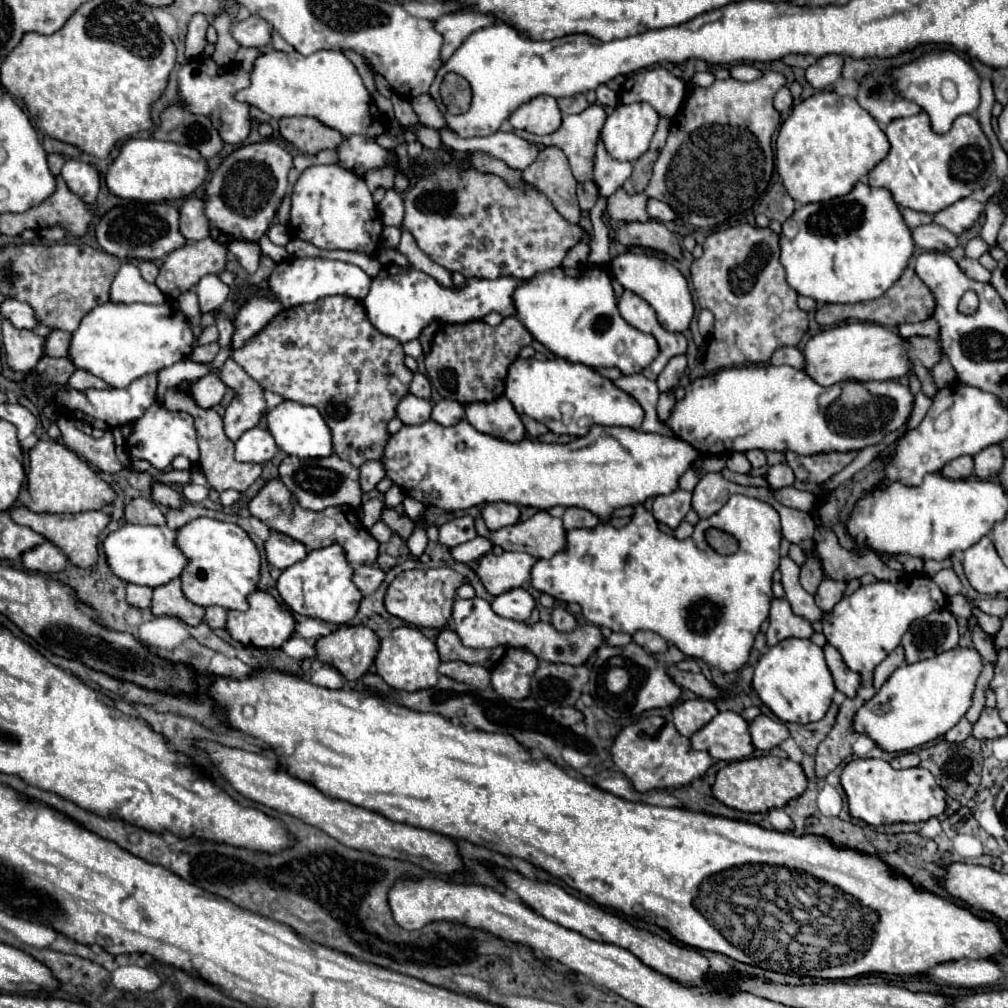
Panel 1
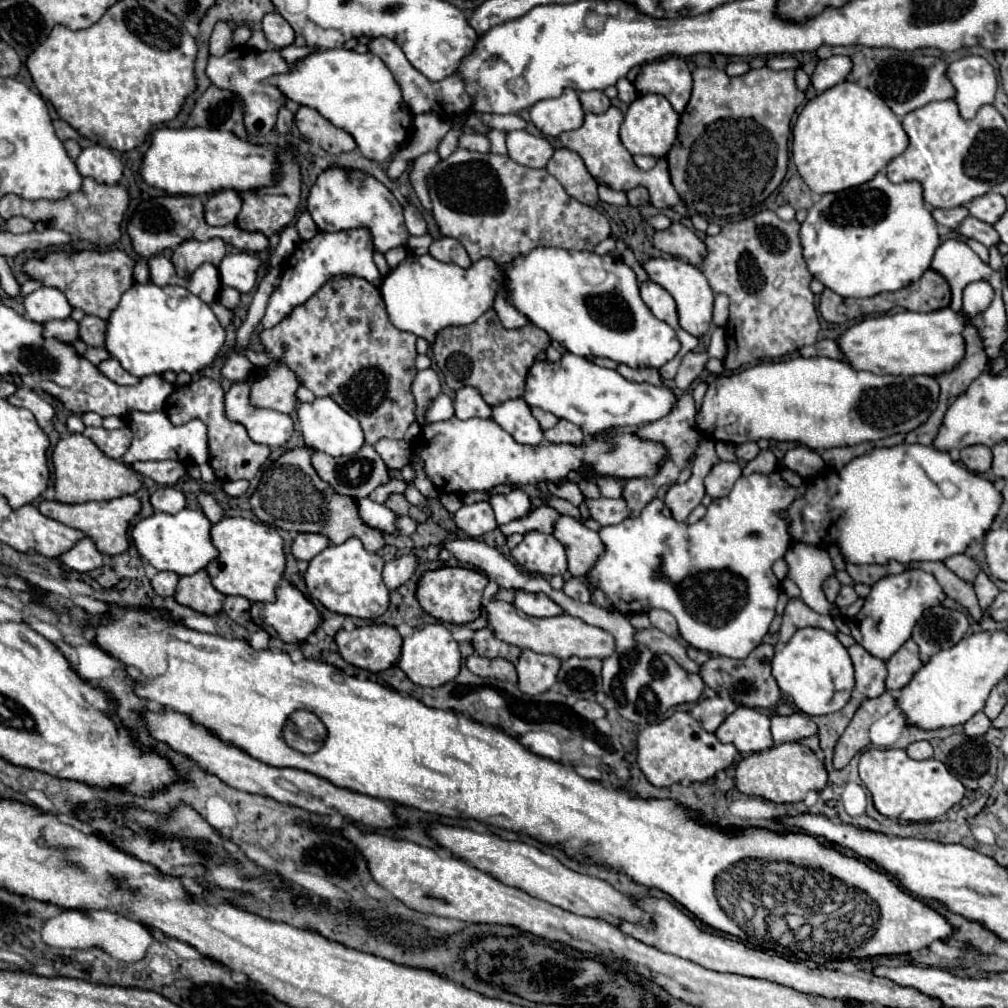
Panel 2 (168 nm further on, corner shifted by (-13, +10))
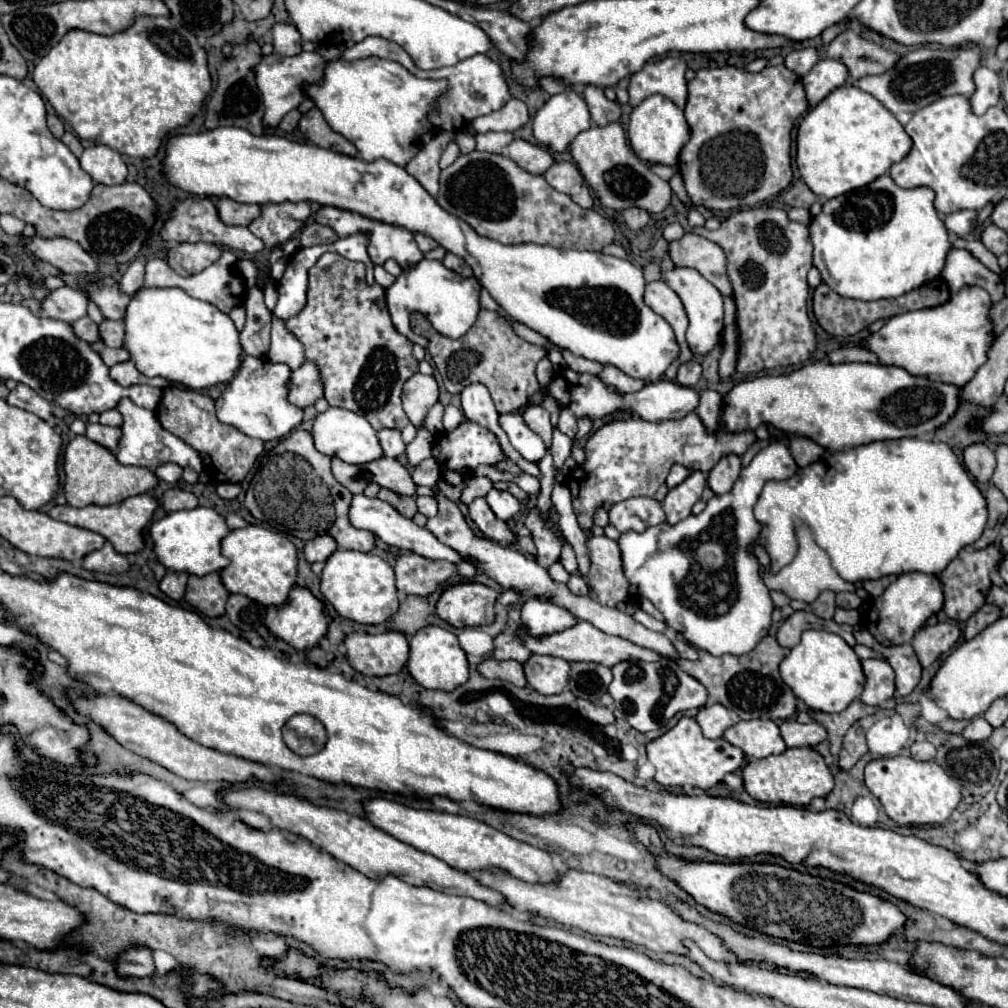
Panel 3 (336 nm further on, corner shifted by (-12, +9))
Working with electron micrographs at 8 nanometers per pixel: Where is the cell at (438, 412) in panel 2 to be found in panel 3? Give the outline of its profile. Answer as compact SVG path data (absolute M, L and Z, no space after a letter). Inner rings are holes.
M447 405L445 415L443 415L443 427L445 427L445 431L453 431L453 429L457 429L457 425L461 425L463 419L465 419L465 417L463 417L463 413L461 413L457 407Z

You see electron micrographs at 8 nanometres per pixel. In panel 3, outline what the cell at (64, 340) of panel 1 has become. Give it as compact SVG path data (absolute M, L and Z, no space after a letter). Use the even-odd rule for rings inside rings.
M103 321L99 325L99 331L101 331L101 337L103 337L103 343L107 347L121 347L123 345L123 339L125 339L125 323L123 321Z

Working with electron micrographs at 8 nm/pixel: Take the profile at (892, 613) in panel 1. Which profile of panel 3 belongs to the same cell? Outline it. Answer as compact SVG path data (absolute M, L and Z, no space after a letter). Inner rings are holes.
M903 573L893 581L881 597L875 599L875 617L873 623L867 623L867 629L875 635L875 639L887 647L911 643L915 631L919 631L925 621L935 615L943 607L943 591L937 575L925 573Z

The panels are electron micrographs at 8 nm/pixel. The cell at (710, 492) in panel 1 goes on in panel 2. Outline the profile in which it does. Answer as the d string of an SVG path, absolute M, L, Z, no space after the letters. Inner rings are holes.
M718 462L704 480L706 494L712 498L726 496L740 476L742 476L742 470L736 462Z

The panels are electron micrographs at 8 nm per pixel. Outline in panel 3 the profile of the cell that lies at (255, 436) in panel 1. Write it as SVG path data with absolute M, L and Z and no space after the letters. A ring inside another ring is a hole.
M245 357L239 375L225 387L215 401L217 417L221 423L233 425L249 437L273 441L287 437L303 419L303 409L289 403L289 377L291 369L281 363L271 363L265 357Z

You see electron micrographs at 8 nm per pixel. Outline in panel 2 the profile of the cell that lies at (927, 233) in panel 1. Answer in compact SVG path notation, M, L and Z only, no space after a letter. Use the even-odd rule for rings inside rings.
M968 216L966 220L962 220L962 224L960 224L954 232L956 232L958 236L964 236L964 238L974 238L974 240L982 242L982 244L988 246L988 248L1000 242L996 230L994 230L990 224L980 222L980 220L972 218L972 216Z

